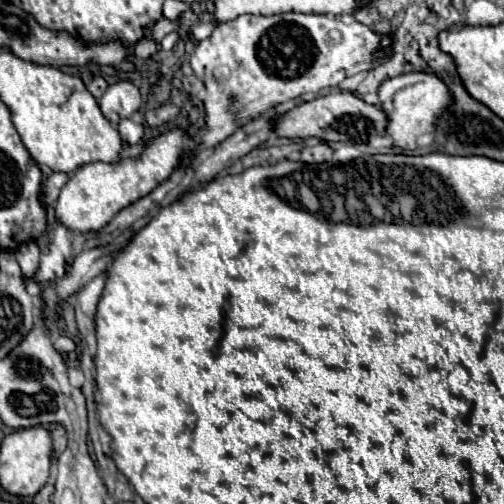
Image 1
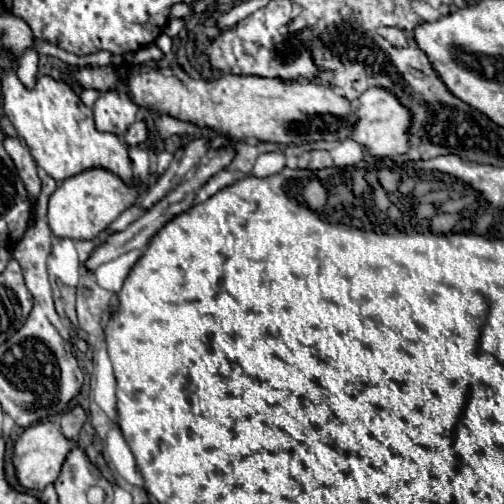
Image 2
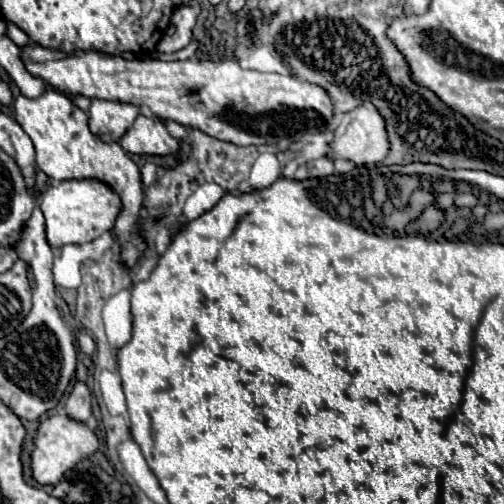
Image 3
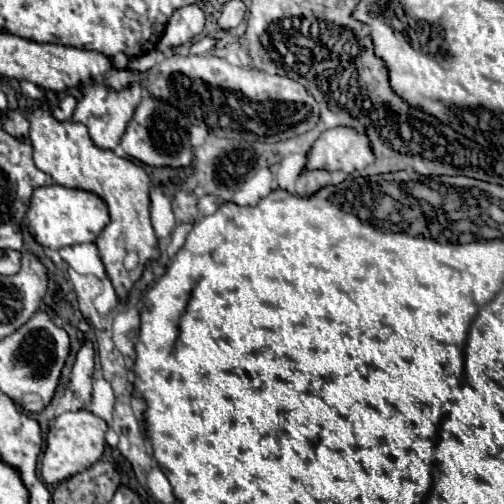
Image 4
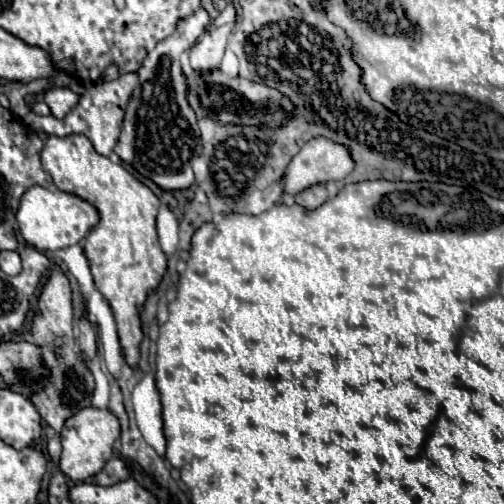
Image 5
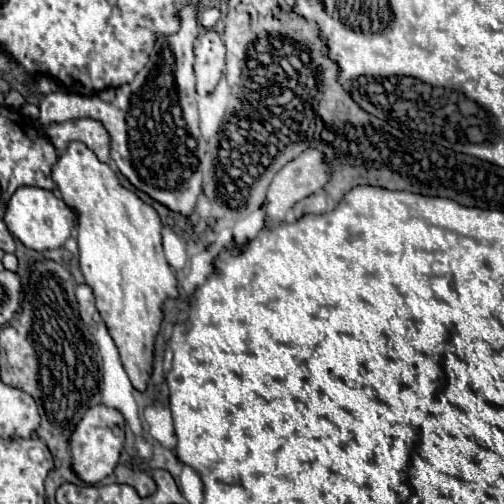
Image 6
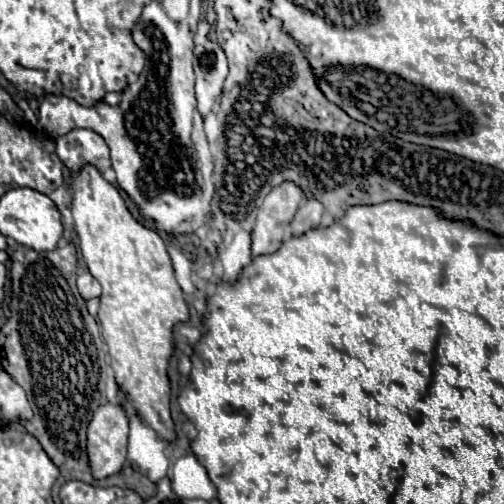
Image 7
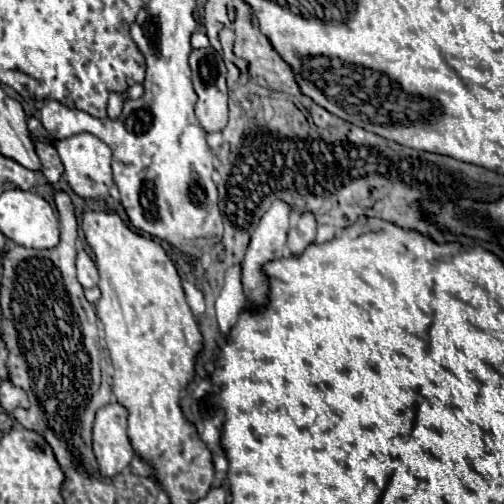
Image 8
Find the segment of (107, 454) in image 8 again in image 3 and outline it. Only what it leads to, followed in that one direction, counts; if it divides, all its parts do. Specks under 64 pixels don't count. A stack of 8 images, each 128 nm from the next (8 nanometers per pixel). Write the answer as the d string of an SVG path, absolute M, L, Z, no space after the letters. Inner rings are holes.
M54 414L46 418L36 434L36 446L32 452L32 474L38 484L54 486L58 484L66 472L74 470L78 462L90 458L98 450L98 436L84 422L74 420L70 416Z

